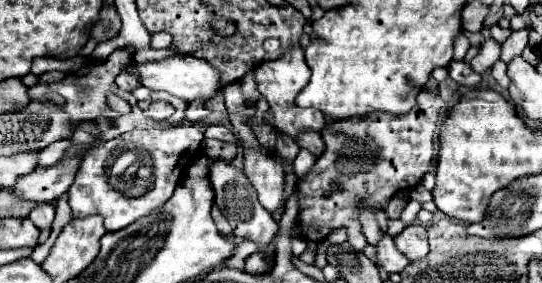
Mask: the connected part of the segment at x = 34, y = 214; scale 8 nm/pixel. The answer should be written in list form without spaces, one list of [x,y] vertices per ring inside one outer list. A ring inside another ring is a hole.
[[[40,204],[40,206],[36,206],[32,212],[30,212],[30,216],[28,216],[40,230],[42,228],[48,228],[50,224],[52,224],[52,220],[54,220],[54,206],[52,204]]]

